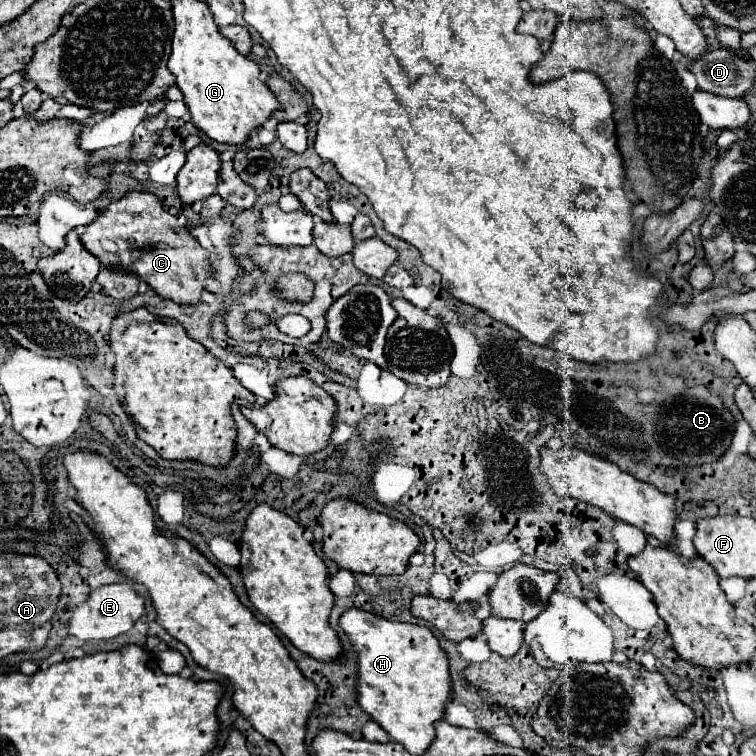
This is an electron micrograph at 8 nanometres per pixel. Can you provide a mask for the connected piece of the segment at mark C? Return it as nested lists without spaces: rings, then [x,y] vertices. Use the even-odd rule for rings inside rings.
[[[130,191],[120,201],[100,209],[96,221],[84,227],[80,233],[82,245],[100,259],[106,269],[124,269],[146,281],[160,297],[176,303],[194,305],[204,291],[204,279],[210,277],[206,269],[210,265],[210,251],[190,237],[186,227],[178,225],[178,219],[162,209],[162,203],[152,193]]]

